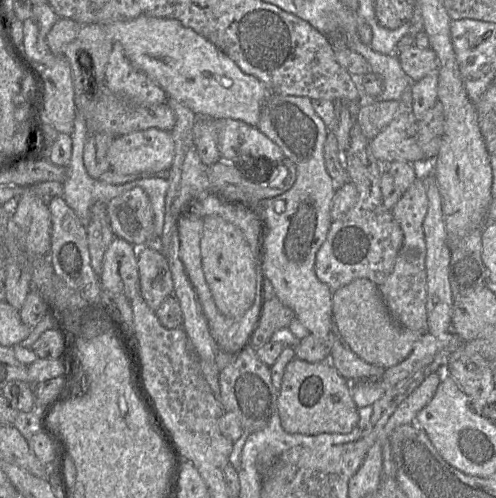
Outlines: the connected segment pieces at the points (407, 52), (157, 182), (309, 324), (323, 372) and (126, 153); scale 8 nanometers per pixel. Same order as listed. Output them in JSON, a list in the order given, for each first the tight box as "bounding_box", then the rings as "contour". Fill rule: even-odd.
[{"bounding_box":[397,45,438,82],"contour":[[[411,45],[399,52],[397,57],[401,68],[413,82],[436,72],[438,68],[437,56],[430,47],[419,48],[416,45]]]},{"bounding_box":[115,177,168,239],"contour":[[[144,177],[123,184],[115,184],[118,187],[132,183],[133,186],[142,186],[142,189],[148,194],[152,211],[154,215],[155,239],[161,234],[165,218],[164,199],[168,190],[168,182],[165,177]]]},{"bounding_box":[233,93,336,348],"contour":[[[271,93],[262,103],[257,128],[275,142],[296,167],[296,179],[292,187],[285,193],[273,198],[261,200],[256,204],[248,204],[235,199],[233,204],[247,206],[257,212],[261,224],[259,253],[262,256],[263,274],[272,283],[275,295],[291,308],[295,319],[299,320],[310,334],[317,337],[328,348],[332,347],[333,291],[317,277],[315,272],[316,253],[325,241],[330,224],[330,208],[336,189],[328,174],[324,162],[324,144],[328,127],[313,109],[311,99],[304,96],[290,96]]]},{"bounding_box":[277,357,359,434],"contour":[[[294,357],[285,367],[278,391],[277,411],[282,427],[289,434],[346,434],[357,427],[359,421],[351,382],[340,375],[330,359],[310,363]]]},{"bounding_box":[107,128,173,175],"contour":[[[149,128],[113,138],[107,151],[107,160],[110,169],[121,175],[166,175],[171,167],[173,154],[171,133]]]}]

